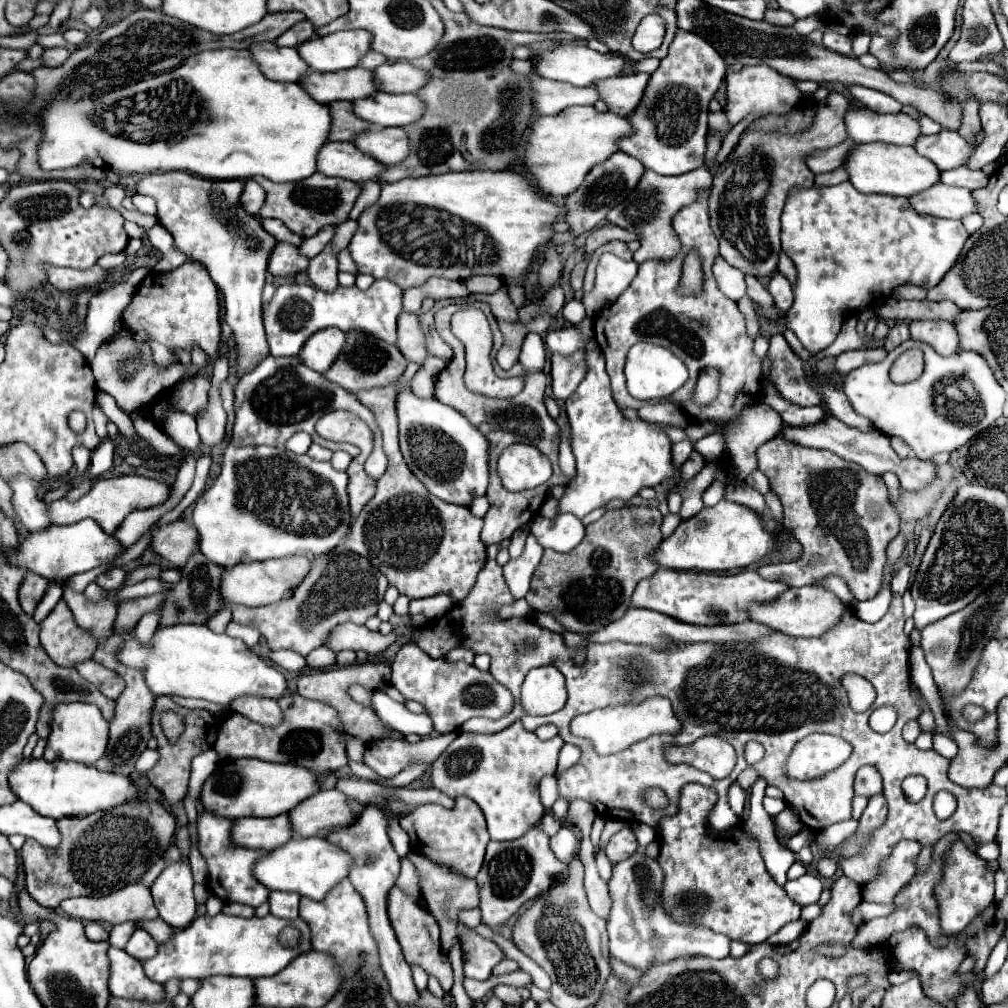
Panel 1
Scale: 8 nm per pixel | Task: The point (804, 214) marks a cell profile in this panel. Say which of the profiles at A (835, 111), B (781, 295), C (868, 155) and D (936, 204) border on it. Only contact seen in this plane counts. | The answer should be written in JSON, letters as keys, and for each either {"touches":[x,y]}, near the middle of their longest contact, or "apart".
{"A":{"touches":[783,209]},"B":{"touches":[793,298]},"C":{"touches":[876,193]},"D":{"touches":[931,215]}}

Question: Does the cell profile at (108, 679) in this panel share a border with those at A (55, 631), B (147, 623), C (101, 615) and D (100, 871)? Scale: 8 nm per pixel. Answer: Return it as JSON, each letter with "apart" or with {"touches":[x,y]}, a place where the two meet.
{"A":{"touches":[83,661]},"B":"apart","C":"apart","D":"apart"}

